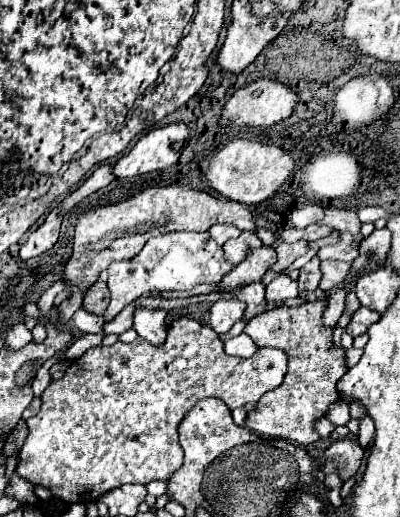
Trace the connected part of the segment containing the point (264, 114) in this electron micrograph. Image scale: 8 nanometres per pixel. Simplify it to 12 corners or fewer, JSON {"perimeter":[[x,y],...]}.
{"perimeter":[[258,80],[232,94],[218,126],[272,126],[296,92]]}

